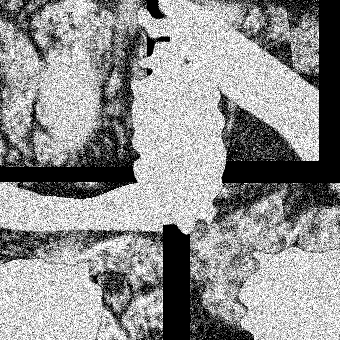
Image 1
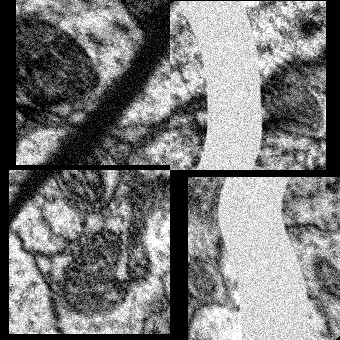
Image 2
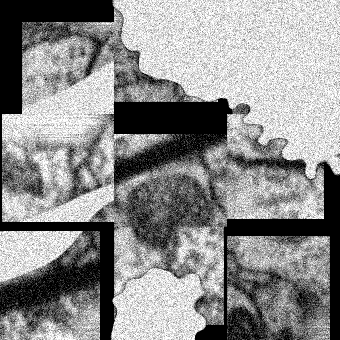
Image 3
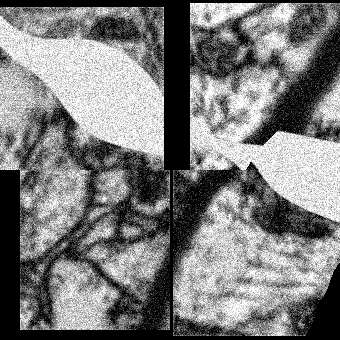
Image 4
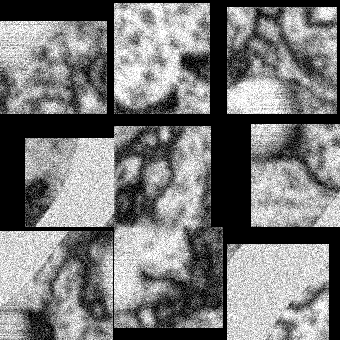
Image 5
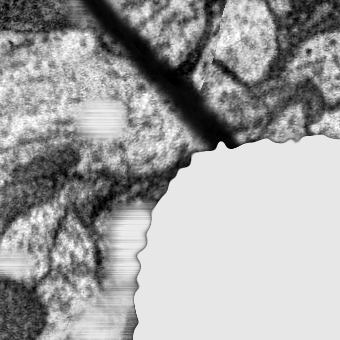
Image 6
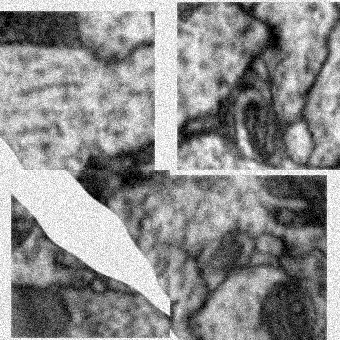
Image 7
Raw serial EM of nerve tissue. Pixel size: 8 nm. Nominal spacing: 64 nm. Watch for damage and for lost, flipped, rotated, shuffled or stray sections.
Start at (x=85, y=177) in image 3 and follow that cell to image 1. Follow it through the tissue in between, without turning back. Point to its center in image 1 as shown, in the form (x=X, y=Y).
(x=114, y=84)

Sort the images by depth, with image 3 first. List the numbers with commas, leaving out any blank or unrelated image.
3, 1, 2, 7, 4, 5, 6

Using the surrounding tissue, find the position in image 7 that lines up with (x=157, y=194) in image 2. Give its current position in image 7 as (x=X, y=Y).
(x=208, y=185)

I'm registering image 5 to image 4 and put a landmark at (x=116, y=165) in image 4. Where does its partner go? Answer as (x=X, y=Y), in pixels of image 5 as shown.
(x=130, y=213)

